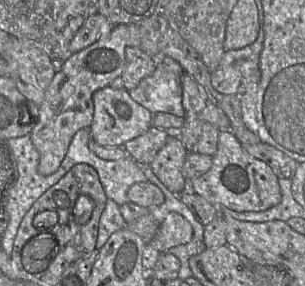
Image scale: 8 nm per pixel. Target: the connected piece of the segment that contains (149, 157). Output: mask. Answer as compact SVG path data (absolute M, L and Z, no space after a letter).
M151 126L145 134L127 141L123 147L138 164L150 165L171 134Z

